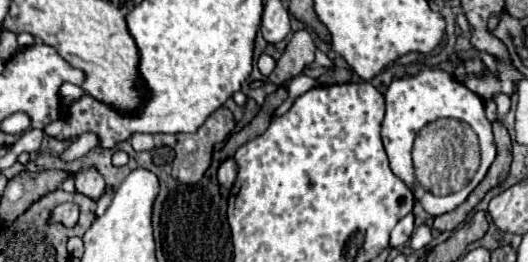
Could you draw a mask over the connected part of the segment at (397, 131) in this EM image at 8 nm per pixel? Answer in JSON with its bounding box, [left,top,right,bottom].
[381,69,497,217]

